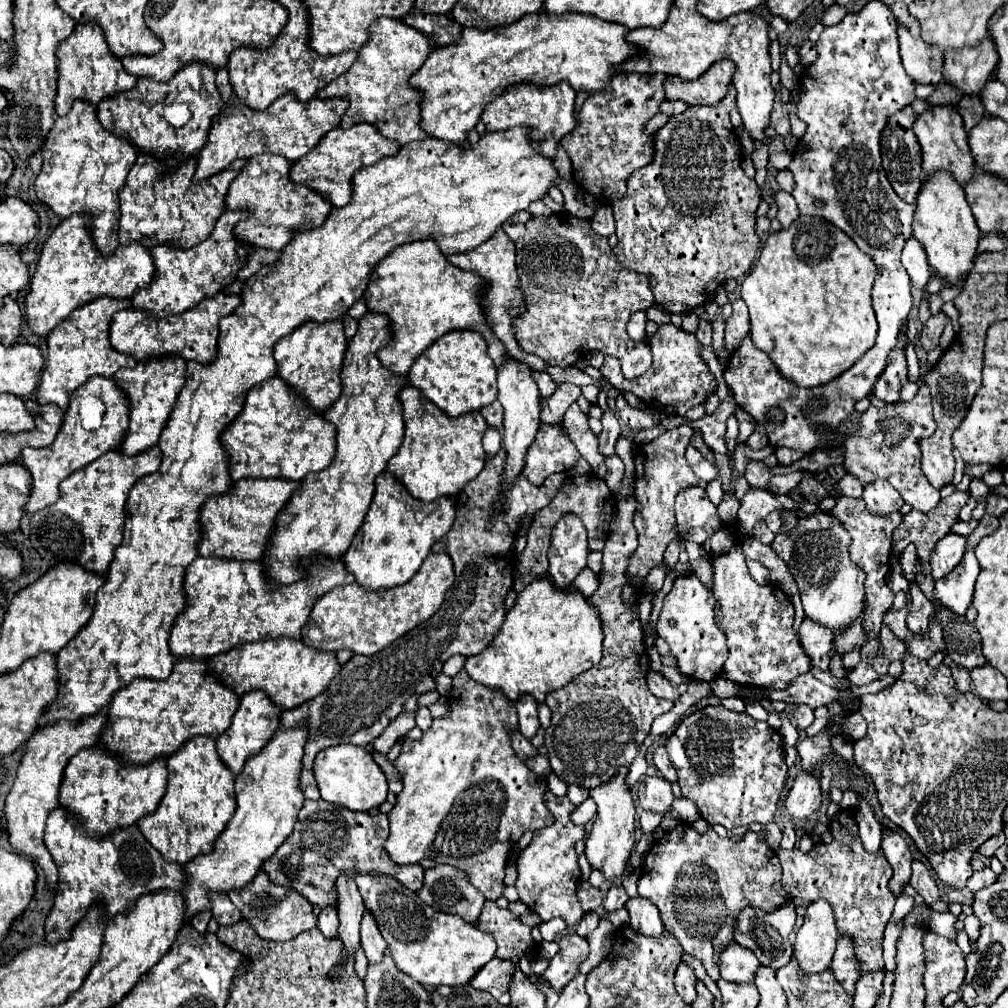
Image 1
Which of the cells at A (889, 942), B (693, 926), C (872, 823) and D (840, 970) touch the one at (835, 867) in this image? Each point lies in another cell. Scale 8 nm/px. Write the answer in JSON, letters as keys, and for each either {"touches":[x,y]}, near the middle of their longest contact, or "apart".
{"A":{"touches":[882,945]},"B":{"touches":[781,877]},"C":{"touches":[860,836]},"D":{"touches":[854,949]}}

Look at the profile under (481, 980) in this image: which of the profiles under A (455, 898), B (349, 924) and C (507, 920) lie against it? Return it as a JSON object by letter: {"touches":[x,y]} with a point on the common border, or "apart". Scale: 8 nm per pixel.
{"A":"apart","B":"apart","C":{"touches":[506,958]}}

